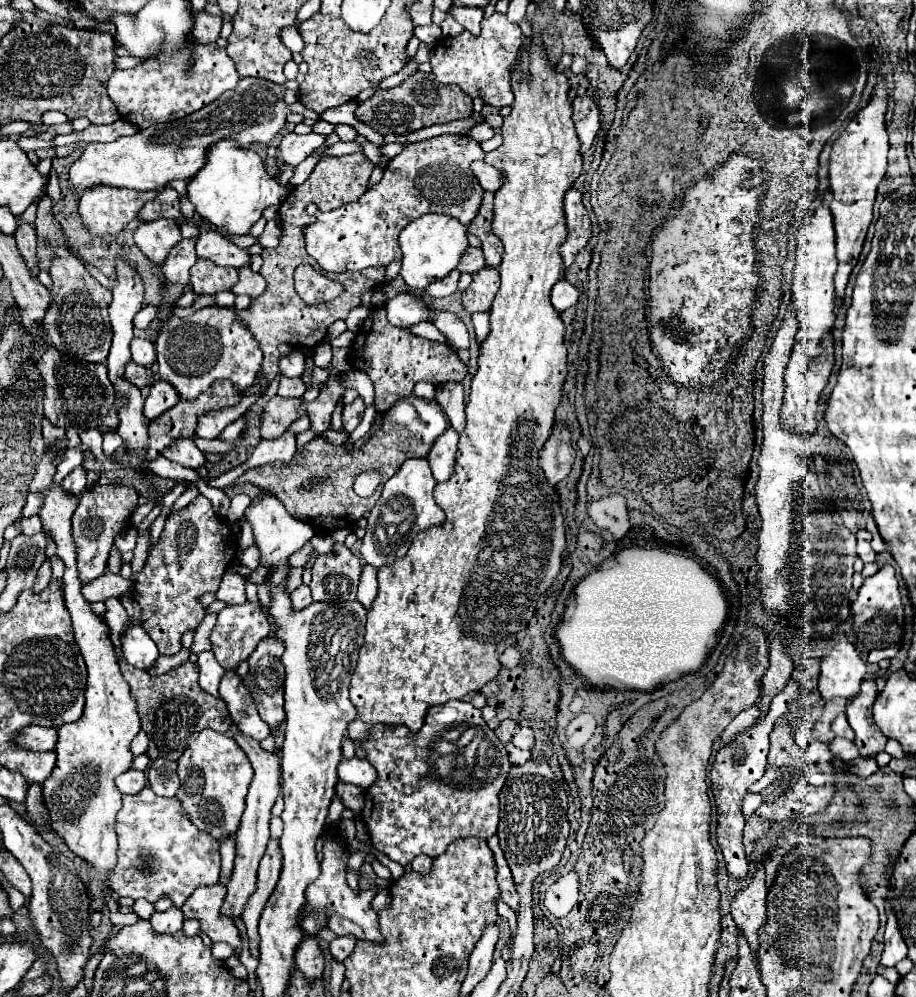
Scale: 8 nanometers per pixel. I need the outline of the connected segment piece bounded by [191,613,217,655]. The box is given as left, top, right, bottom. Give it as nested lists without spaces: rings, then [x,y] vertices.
[[[216,613],[207,614],[202,623],[196,629],[194,635],[193,644],[191,647],[191,653],[198,655],[202,651],[211,650],[210,633],[214,627],[217,619]]]

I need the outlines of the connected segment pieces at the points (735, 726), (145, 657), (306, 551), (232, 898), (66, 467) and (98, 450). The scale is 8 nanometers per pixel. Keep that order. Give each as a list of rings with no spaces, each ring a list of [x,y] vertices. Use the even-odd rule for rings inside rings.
[[[756,705],[750,707],[748,711],[742,711],[742,713],[728,725],[728,729],[722,733],[722,745],[726,745],[726,741],[730,741],[730,737],[734,737],[734,733],[740,733],[742,729],[746,729],[746,727],[754,721],[756,715],[758,715],[758,707],[756,707]]]
[[[126,627],[124,633],[120,635],[120,643],[122,643],[122,659],[126,659],[130,665],[146,671],[154,665],[156,657],[160,655],[154,641],[148,637],[148,633],[138,627]]]
[[[310,541],[298,551],[298,553],[292,553],[290,555],[290,567],[304,567],[304,565],[308,565],[308,561],[310,561],[310,557],[314,555],[314,547],[310,545]]]
[[[236,725],[230,729],[230,737],[242,747],[242,751],[248,755],[252,769],[254,769],[254,779],[246,797],[246,809],[242,815],[242,825],[236,833],[236,859],[234,859],[234,871],[232,871],[232,879],[228,883],[228,895],[224,899],[222,905],[222,915],[230,917],[230,919],[240,919],[242,917],[242,909],[246,907],[246,901],[250,897],[250,893],[254,893],[254,881],[256,881],[256,871],[258,871],[258,863],[266,851],[266,843],[270,839],[270,811],[272,805],[278,797],[280,791],[280,761],[274,753],[266,753],[264,749],[260,749],[258,741],[244,737],[242,733],[238,733]]]
[[[70,447],[66,453],[64,453],[64,459],[62,459],[62,463],[58,463],[58,471],[56,471],[56,481],[60,483],[76,465],[80,465],[82,463],[82,449],[80,447]]]
[[[93,428],[83,430],[79,433],[81,442],[90,448],[95,458],[99,461],[105,461],[107,456],[102,451],[102,434]]]

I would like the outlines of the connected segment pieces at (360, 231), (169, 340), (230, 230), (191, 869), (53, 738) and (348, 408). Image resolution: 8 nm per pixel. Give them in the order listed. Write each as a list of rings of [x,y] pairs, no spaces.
[[[440,135],[422,143],[412,143],[402,149],[400,155],[388,161],[384,167],[384,177],[370,191],[366,191],[358,201],[342,205],[338,209],[318,213],[316,221],[304,231],[306,233],[306,249],[310,257],[320,265],[322,271],[344,273],[344,271],[362,271],[372,265],[386,267],[390,261],[402,259],[402,251],[398,249],[398,233],[416,217],[426,213],[444,213],[460,219],[462,223],[470,223],[484,197],[484,189],[478,179],[472,175],[470,163],[484,159],[484,151],[478,141],[468,135]]]
[[[204,307],[190,317],[172,315],[156,341],[156,363],[160,379],[180,387],[182,399],[192,399],[204,393],[216,379],[230,379],[238,393],[254,385],[262,365],[262,351],[254,335],[246,329],[234,309]]]
[[[234,139],[218,141],[208,151],[206,165],[188,183],[188,197],[196,205],[196,213],[228,235],[248,235],[250,227],[262,217],[262,211],[268,205],[282,203],[288,193],[286,187],[268,175],[258,153],[240,149]]]
[[[144,787],[138,795],[124,795],[124,805],[116,815],[116,833],[118,833],[118,863],[110,873],[112,889],[120,897],[130,899],[148,899],[156,903],[162,897],[168,897],[176,907],[182,907],[184,901],[194,893],[198,885],[214,885],[220,875],[220,853],[218,841],[200,831],[190,819],[184,817],[178,799],[158,797],[150,787]]]
[[[30,725],[28,729],[22,731],[22,735],[18,739],[22,741],[22,745],[26,745],[26,749],[32,749],[32,751],[54,751],[56,743],[58,743],[58,729]]]
[[[358,397],[354,403],[344,405],[344,411],[342,411],[342,423],[344,423],[346,433],[352,433],[352,431],[358,427],[364,409],[366,409],[366,407],[364,407],[364,401],[362,401],[360,397]]]

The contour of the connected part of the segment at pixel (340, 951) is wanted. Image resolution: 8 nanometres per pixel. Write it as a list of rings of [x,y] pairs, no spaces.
[[[336,937],[332,943],[330,943],[330,953],[336,961],[344,963],[346,957],[350,957],[350,953],[354,951],[356,947],[356,939],[354,937]]]

